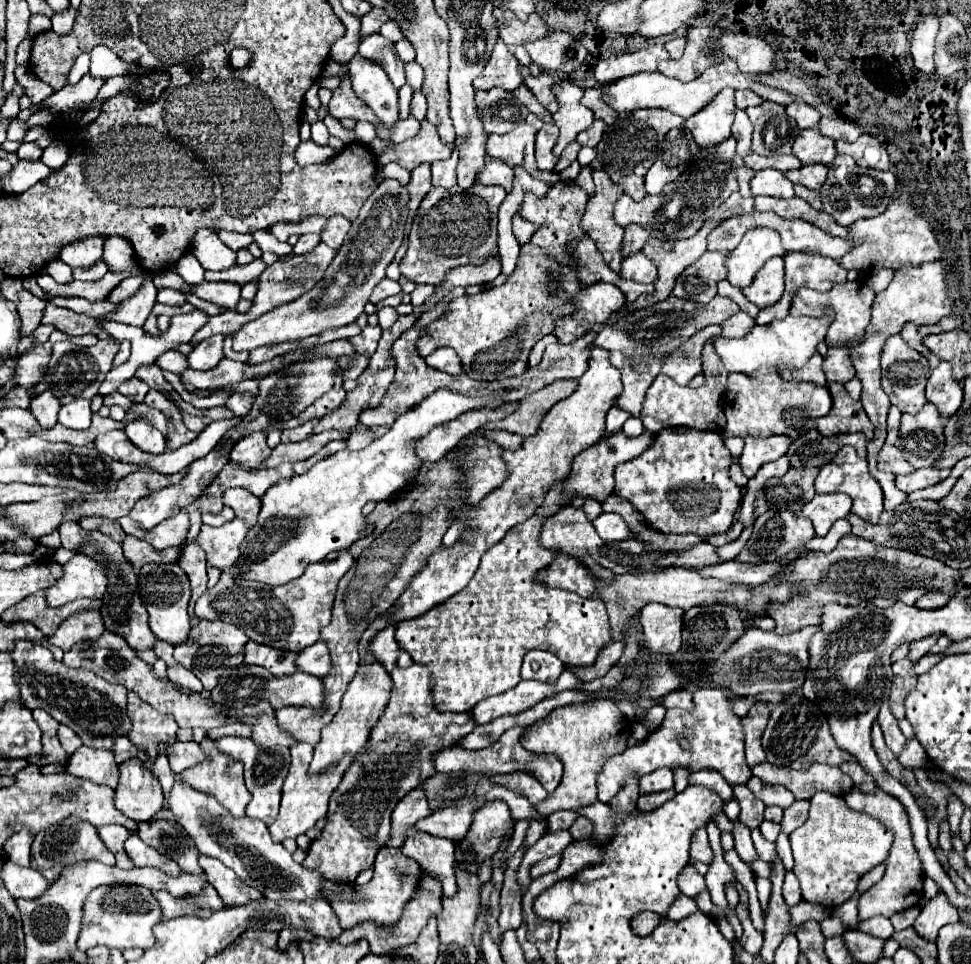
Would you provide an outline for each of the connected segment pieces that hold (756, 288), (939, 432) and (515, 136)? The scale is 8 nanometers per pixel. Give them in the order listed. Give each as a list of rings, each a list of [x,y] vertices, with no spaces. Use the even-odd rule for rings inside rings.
[[[774,256],[760,268],[756,280],[748,288],[742,288],[744,296],[758,308],[766,308],[782,298],[784,292],[784,258]]]
[[[924,404],[924,408],[918,414],[902,414],[896,448],[902,450],[904,460],[908,460],[912,468],[924,468],[934,464],[934,460],[944,450],[944,418],[940,418],[934,404]]]
[[[524,122],[524,124],[518,124],[508,134],[490,134],[488,142],[486,142],[486,152],[488,152],[488,156],[506,162],[512,168],[516,168],[516,166],[526,168],[534,178],[552,186],[552,184],[560,182],[560,174],[540,172],[536,168],[534,138],[536,138],[536,130]]]

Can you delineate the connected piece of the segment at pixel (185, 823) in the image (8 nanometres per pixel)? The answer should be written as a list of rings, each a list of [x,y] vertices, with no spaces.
[[[176,780],[168,794],[168,810],[174,814],[174,820],[192,836],[196,848],[202,854],[222,860],[224,866],[232,868],[240,880],[258,888],[266,898],[278,900],[304,900],[322,896],[320,882],[324,880],[318,872],[296,864],[290,852],[270,838],[270,832],[264,822],[252,820],[248,816],[234,818],[214,796],[196,792],[192,786]]]

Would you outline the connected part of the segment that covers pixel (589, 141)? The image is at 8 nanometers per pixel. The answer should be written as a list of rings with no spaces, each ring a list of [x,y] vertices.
[[[594,120],[584,132],[580,132],[578,134],[578,142],[582,144],[582,146],[590,146],[590,148],[594,148],[600,140],[602,140],[602,134],[604,134],[604,122],[602,120]]]

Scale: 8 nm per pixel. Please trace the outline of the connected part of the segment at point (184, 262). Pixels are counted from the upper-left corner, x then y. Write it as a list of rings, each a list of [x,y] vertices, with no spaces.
[[[184,254],[174,270],[188,282],[188,284],[200,284],[204,280],[204,268],[200,268],[200,262],[192,254]]]

